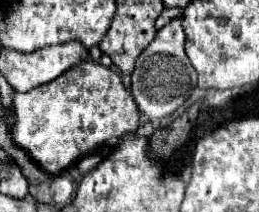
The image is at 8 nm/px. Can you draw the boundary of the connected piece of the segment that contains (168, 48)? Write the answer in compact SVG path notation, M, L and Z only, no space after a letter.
M180 18L172 20L162 30L158 30L152 44L136 60L136 68L132 72L132 96L138 104L140 114L144 114L142 118L152 120L154 124L182 110L196 88L196 74L186 58L184 40L186 36L182 34Z

